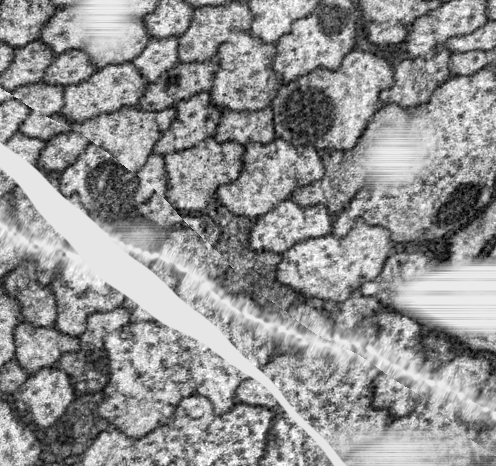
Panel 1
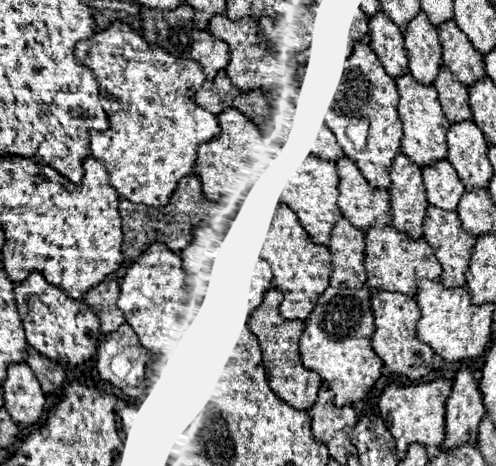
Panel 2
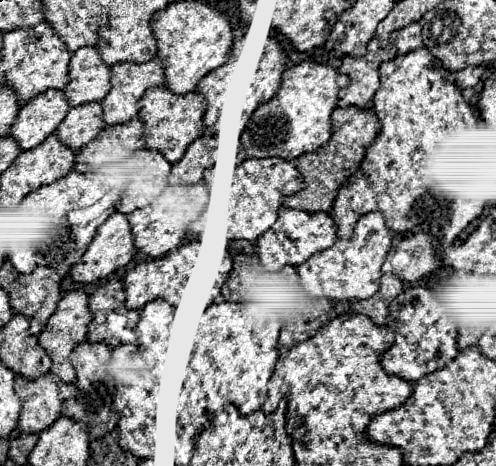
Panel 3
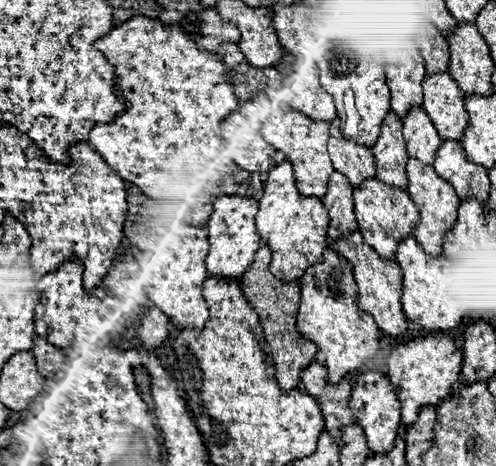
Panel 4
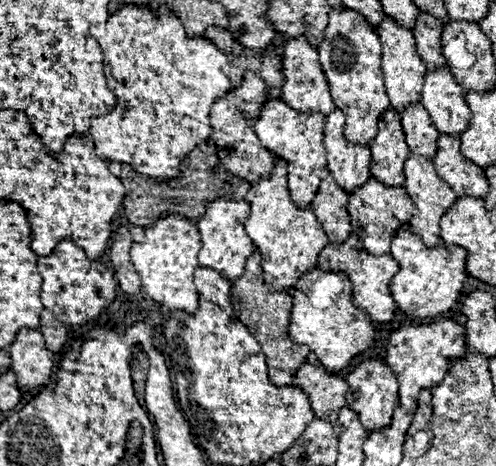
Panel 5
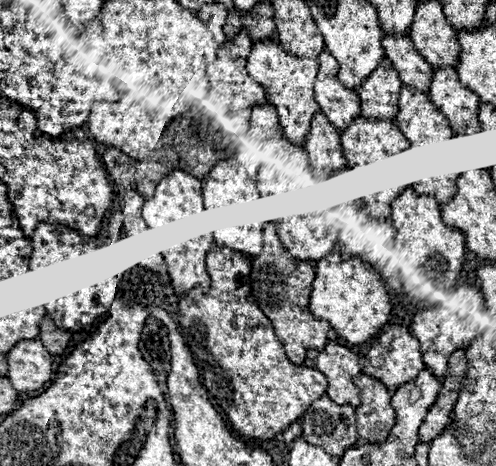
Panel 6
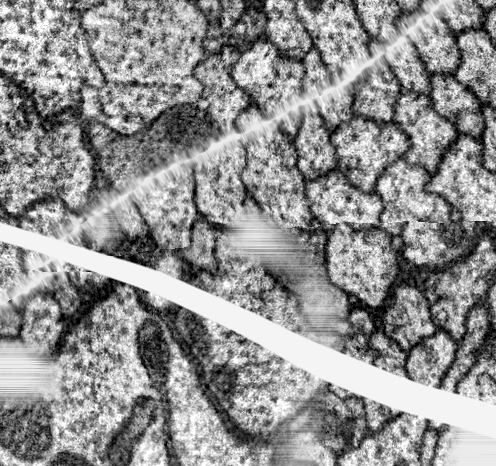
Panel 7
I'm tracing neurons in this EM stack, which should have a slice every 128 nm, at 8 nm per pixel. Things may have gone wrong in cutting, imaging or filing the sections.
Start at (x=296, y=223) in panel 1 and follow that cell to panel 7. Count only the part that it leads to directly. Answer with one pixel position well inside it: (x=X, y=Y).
(x=220, y=190)

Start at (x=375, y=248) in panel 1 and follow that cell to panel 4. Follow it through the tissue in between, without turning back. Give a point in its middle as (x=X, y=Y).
(x=174, y=268)

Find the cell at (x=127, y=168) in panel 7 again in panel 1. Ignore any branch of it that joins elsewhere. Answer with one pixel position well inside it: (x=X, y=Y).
(x=256, y=272)

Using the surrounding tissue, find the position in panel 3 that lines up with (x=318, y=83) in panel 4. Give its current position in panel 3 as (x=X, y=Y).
(x=80, y=253)

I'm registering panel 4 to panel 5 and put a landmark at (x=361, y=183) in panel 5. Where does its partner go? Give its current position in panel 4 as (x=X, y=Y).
(x=364, y=165)

